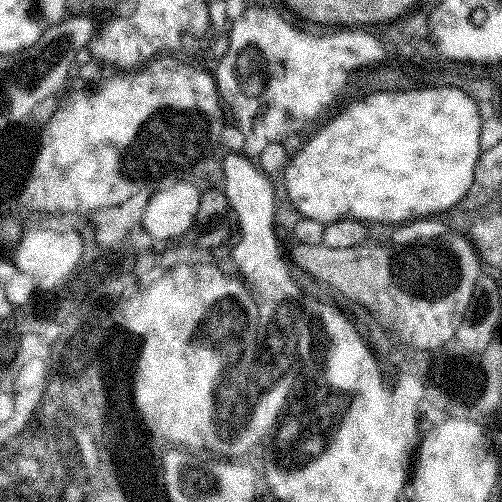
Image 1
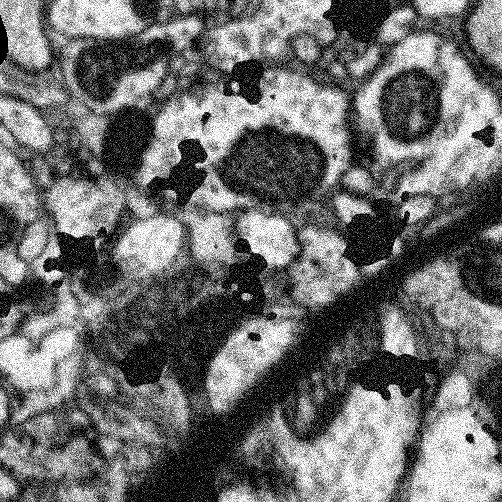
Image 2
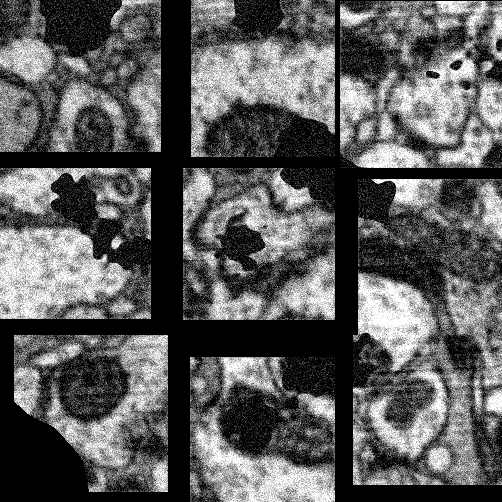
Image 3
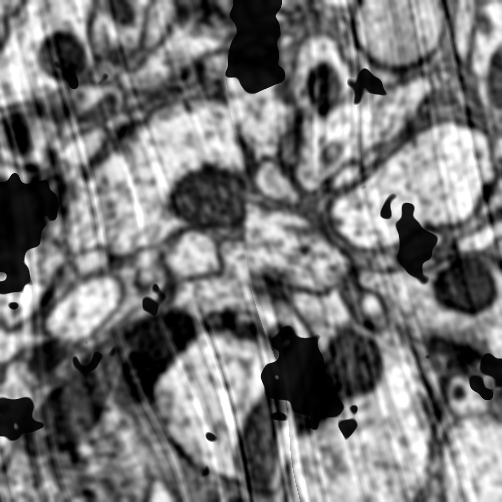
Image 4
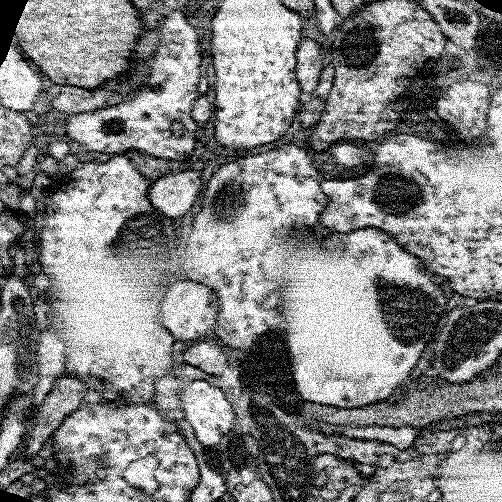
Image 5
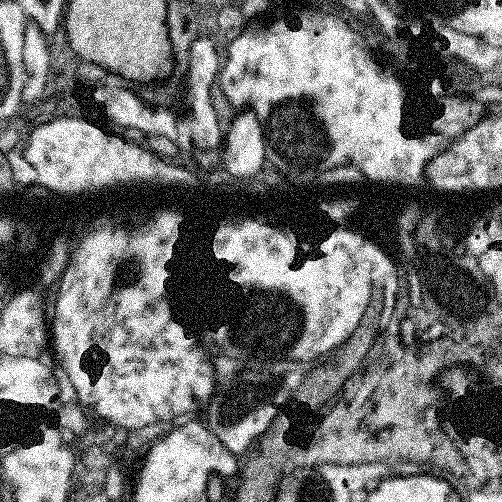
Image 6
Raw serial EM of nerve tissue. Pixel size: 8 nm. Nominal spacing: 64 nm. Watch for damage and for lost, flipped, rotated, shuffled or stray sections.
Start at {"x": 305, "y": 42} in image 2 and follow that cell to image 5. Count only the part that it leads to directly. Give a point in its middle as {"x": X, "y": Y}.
{"x": 10, "y": 194}

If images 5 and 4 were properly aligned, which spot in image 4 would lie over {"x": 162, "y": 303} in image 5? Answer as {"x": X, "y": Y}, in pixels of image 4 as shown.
{"x": 183, "y": 223}

